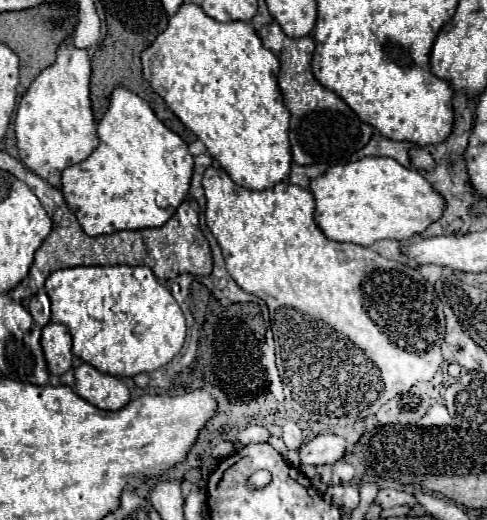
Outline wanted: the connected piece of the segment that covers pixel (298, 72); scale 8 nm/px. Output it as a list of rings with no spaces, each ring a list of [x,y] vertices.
[[[272,22],[258,30],[262,44],[274,52],[280,60],[278,72],[278,88],[284,96],[284,104],[290,112],[290,150],[296,164],[334,164],[348,162],[354,152],[364,148],[372,138],[372,128],[364,124],[350,106],[338,98],[332,90],[324,88],[310,70],[310,60],[314,54],[314,40],[310,36],[304,38],[288,38],[282,28]]]

